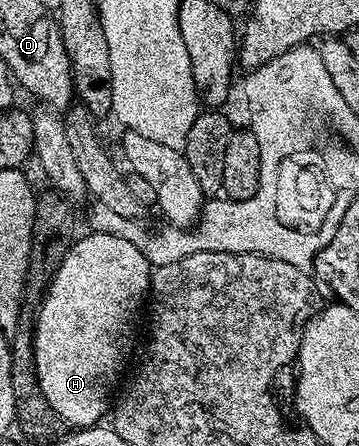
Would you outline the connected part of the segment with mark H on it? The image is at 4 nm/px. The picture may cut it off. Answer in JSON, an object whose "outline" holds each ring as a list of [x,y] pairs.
{"outline":[[[89,232],[87,236],[81,236],[73,244],[72,250],[66,254],[58,271],[48,282],[47,290],[39,302],[40,310],[36,313],[36,329],[32,333],[36,378],[45,401],[50,403],[64,425],[72,425],[68,427],[76,429],[86,429],[105,420],[110,402],[121,384],[120,372],[132,353],[136,316],[143,305],[145,308],[150,293],[150,266],[134,243],[105,233]]]}

